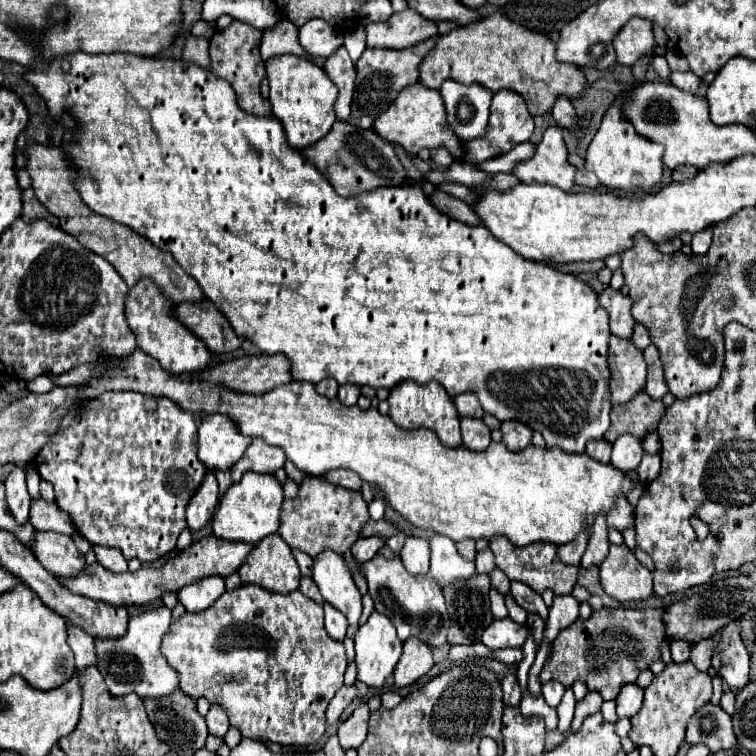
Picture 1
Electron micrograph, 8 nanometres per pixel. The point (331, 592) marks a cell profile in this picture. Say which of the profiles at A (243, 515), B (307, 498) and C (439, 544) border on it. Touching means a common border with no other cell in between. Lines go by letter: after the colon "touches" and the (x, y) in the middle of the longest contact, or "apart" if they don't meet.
A: apart
B: touches (328, 550)
C: apart

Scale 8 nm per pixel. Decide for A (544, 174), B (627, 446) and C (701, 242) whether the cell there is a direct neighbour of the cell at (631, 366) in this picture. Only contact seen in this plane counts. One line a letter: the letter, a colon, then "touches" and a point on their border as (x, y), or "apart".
A: apart
B: apart
C: apart

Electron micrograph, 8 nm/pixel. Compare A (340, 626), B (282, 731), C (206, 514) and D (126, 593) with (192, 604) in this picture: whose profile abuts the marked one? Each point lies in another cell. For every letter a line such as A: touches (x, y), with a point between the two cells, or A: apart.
A: apart
B: touches (207, 607)
C: apart
D: touches (198, 582)

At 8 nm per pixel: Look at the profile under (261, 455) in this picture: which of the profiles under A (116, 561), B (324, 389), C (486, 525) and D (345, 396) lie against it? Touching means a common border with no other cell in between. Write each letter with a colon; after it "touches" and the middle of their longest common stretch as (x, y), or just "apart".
A: apart
B: apart
C: touches (273, 445)
D: apart

